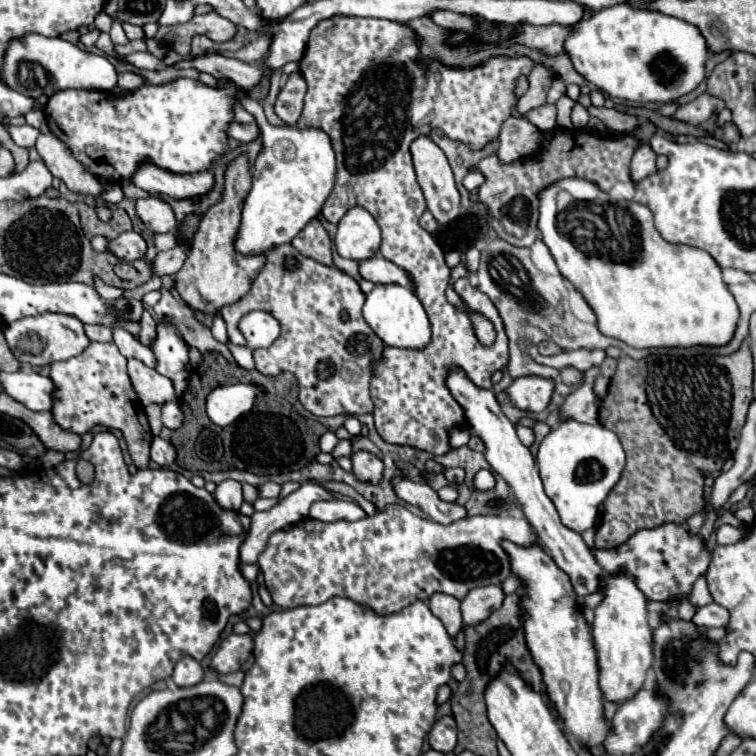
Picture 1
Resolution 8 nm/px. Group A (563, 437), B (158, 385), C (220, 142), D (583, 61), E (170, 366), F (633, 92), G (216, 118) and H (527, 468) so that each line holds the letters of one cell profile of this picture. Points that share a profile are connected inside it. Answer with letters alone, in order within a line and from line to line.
A
B
C G
D F
E
H

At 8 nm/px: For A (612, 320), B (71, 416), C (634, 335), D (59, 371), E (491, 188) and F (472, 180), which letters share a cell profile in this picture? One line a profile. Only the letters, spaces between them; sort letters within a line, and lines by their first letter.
A C
B D
E
F

